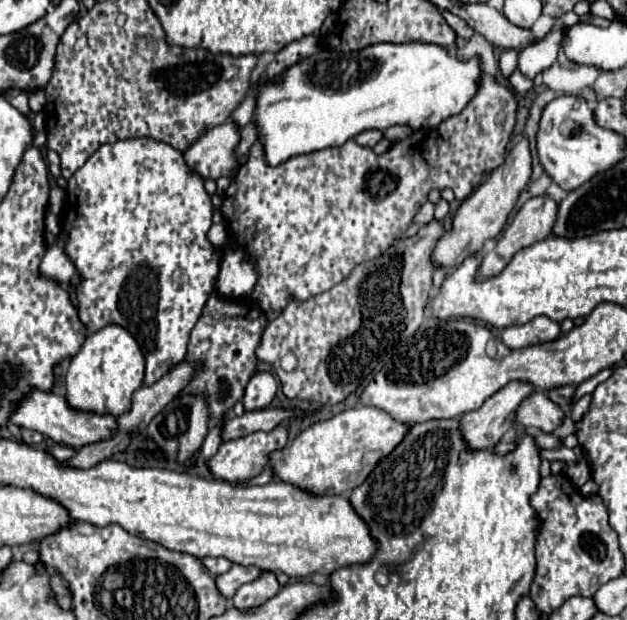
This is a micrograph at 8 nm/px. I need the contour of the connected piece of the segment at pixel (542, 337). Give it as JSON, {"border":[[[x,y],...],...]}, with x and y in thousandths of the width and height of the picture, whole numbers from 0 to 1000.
{"border":[[[856,510],[841,523],[802,529],[799,548],[809,561],[837,561],[837,558],[885,548],[892,539],[895,539],[895,532],[892,532],[888,519],[876,516],[872,510]]]}

